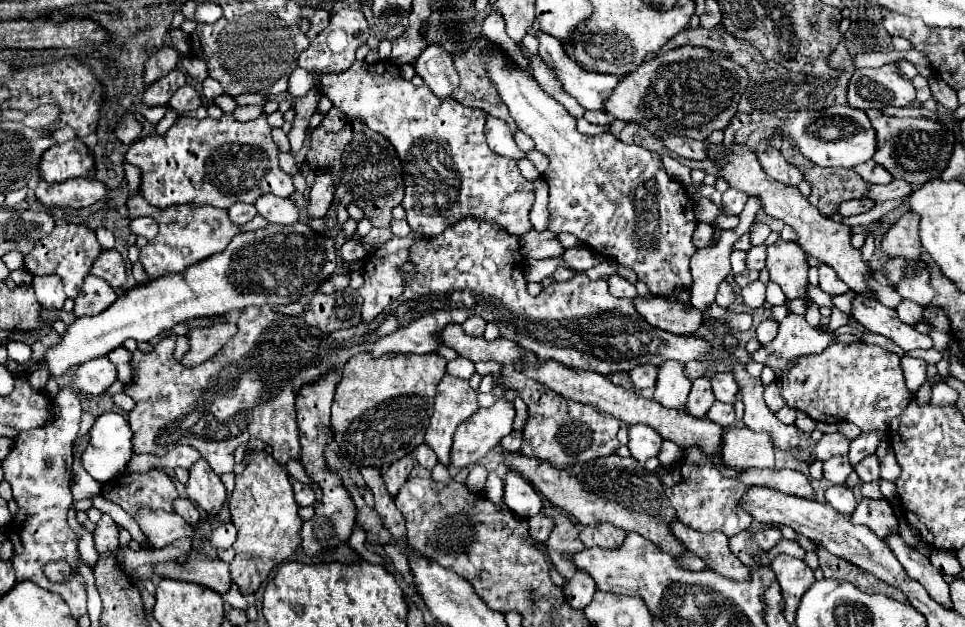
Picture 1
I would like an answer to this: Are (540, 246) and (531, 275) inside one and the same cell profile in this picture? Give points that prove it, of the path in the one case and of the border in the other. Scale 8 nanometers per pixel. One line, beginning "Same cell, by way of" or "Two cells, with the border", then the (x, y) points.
Two cells, with the border (526, 259), (532, 258), (535, 260), (542, 260), (554, 257), (558, 258), (562, 256)

